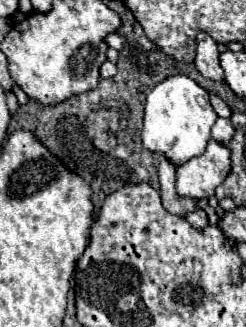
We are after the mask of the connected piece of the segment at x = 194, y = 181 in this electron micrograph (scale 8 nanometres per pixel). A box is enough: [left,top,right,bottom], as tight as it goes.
[176,140,230,198]

